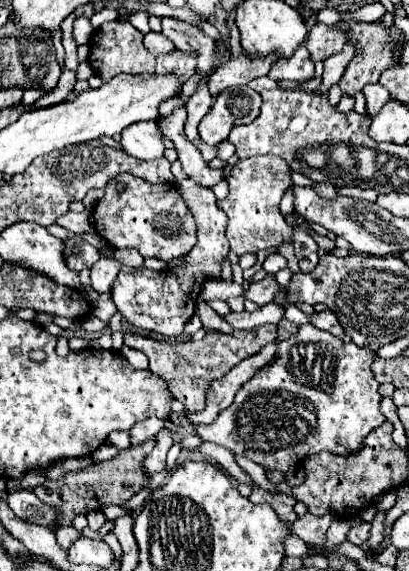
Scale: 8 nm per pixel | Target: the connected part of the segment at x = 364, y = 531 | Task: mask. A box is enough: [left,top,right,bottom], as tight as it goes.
[346,523,370,547]

